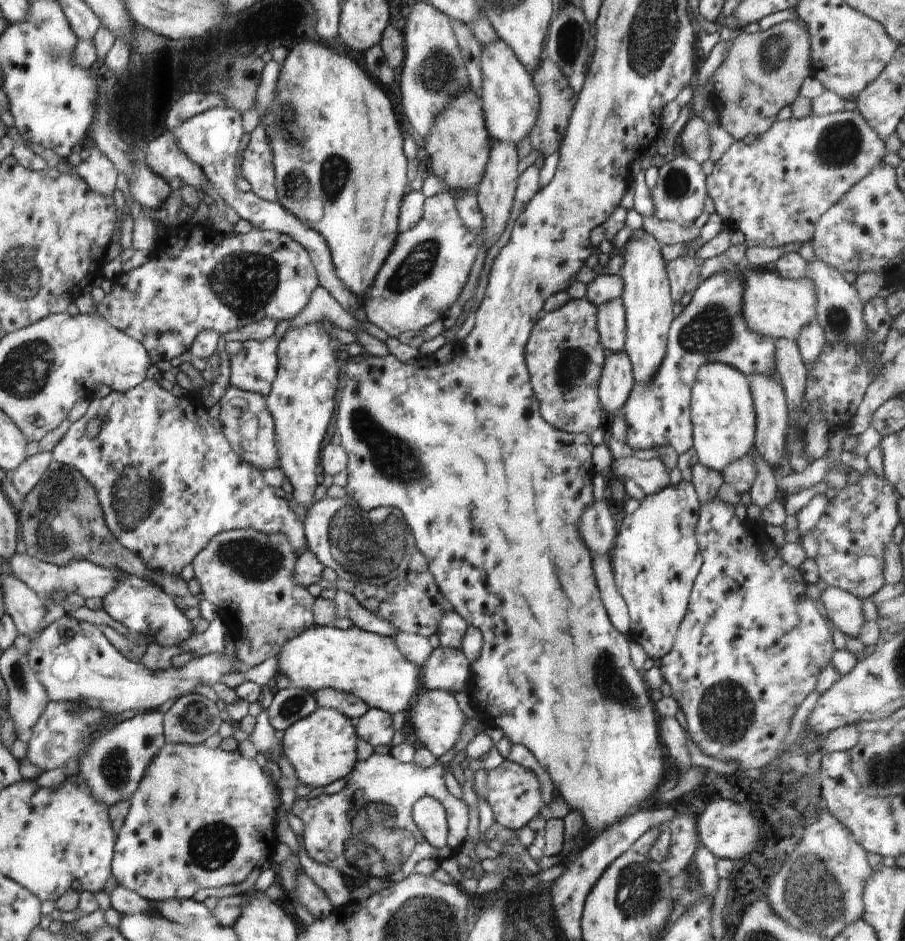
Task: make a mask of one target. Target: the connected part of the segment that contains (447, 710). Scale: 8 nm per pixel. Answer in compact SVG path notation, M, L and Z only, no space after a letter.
M421 687L418 688L418 698L407 713L407 720L413 724L412 728L414 728L416 738L438 759L442 754L454 748L454 744L462 736L462 728L466 724L467 717L460 710L453 693Z

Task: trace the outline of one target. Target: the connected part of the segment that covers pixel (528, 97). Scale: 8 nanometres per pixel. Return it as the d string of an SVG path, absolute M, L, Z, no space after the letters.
M500 37L496 42L482 46L480 70L482 70L480 100L486 128L491 138L514 145L522 142L532 132L540 110L540 96L534 86L532 75Z

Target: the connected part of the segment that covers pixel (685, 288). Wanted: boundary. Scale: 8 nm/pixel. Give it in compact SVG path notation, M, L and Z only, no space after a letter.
M692 250L688 254L683 254L665 263L670 285L670 294L674 303L680 302L685 292L686 294L694 292L701 283L698 276L700 270L702 270L704 260L698 260L694 254L695 251Z

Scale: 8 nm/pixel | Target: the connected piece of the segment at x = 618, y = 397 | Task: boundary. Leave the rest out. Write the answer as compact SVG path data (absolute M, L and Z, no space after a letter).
M625 351L608 353L598 384L598 398L603 410L613 417L626 404L635 380L632 365Z

